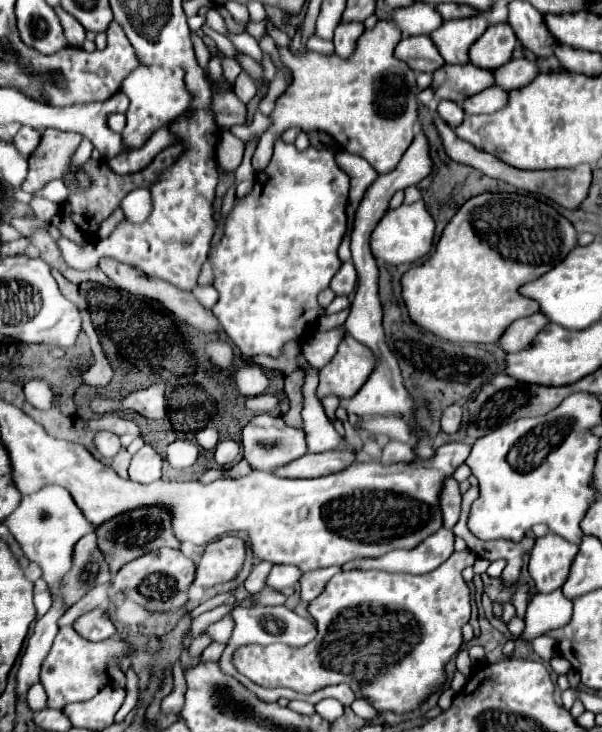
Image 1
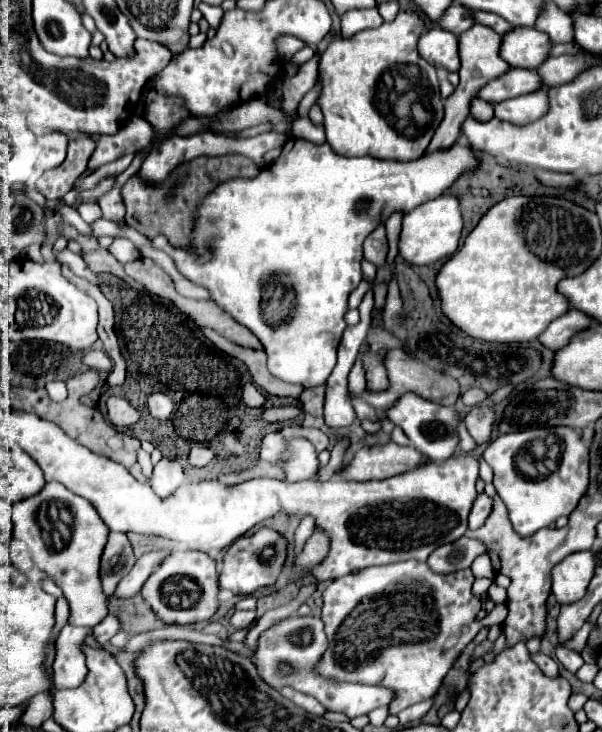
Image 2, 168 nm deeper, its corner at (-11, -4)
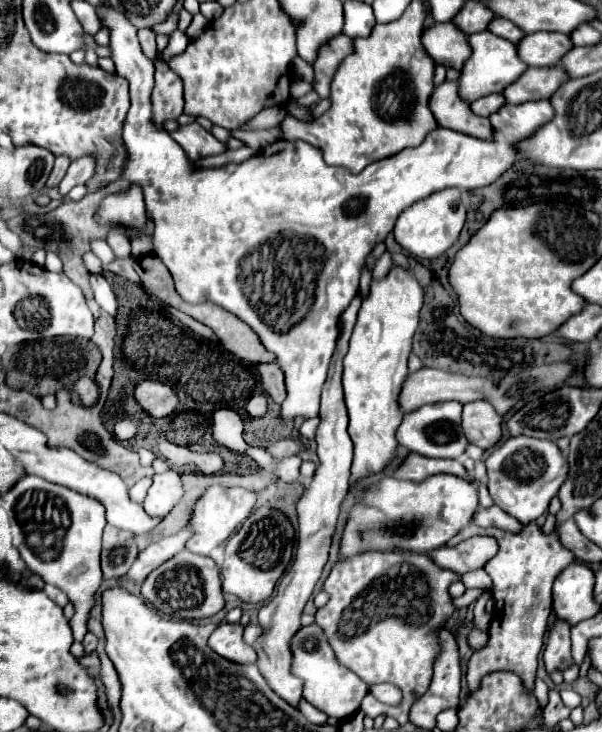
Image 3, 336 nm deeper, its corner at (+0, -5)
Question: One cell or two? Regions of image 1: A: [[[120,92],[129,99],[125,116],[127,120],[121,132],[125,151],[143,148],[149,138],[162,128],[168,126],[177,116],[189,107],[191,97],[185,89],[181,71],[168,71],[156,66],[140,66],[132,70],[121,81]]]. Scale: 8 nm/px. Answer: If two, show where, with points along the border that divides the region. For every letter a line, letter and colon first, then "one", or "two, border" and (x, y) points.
A: one

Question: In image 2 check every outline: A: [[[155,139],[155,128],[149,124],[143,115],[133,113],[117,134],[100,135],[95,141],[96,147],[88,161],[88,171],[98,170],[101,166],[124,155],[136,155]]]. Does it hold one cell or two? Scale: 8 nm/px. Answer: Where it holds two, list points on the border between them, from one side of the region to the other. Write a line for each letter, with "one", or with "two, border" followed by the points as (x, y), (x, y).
A: one

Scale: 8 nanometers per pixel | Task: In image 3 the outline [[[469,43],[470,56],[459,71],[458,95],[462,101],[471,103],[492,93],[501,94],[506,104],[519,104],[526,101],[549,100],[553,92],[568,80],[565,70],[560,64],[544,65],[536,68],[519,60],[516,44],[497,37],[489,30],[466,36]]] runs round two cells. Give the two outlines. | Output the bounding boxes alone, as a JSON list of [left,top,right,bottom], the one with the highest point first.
[[456,30,529,103],[501,64,568,104]]

